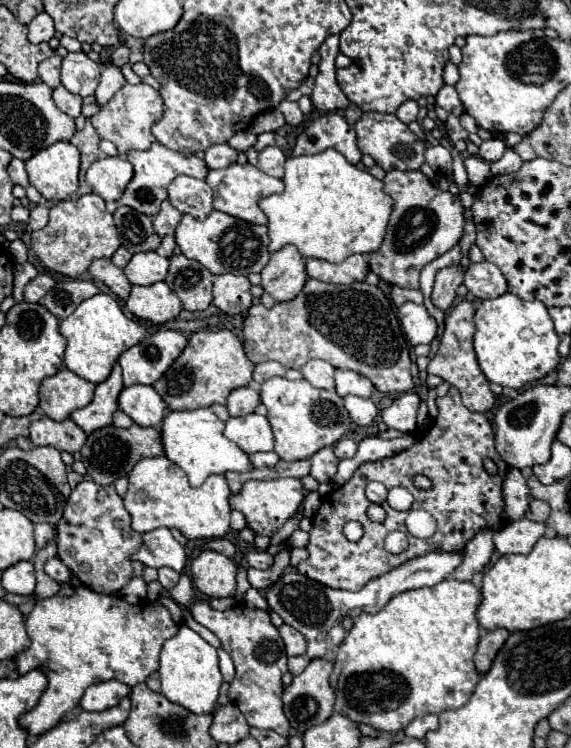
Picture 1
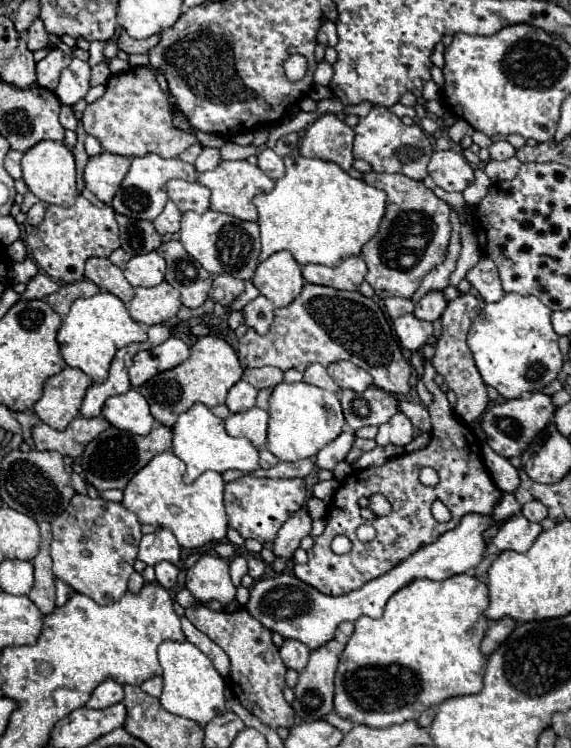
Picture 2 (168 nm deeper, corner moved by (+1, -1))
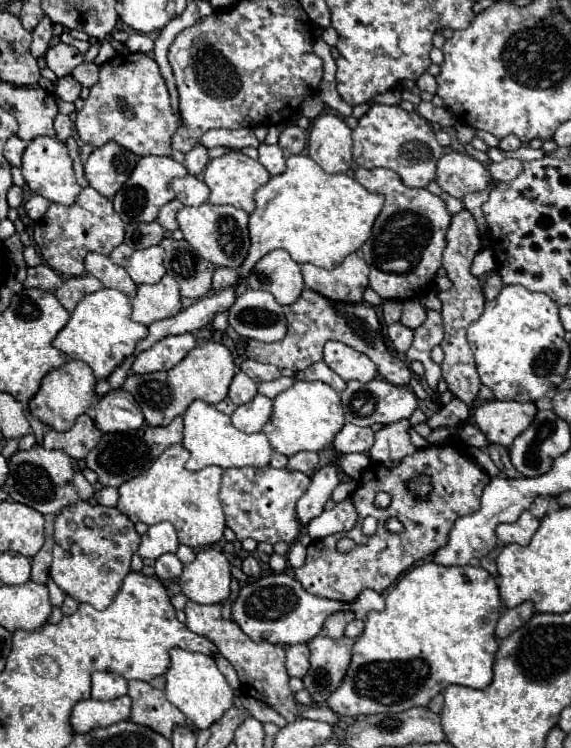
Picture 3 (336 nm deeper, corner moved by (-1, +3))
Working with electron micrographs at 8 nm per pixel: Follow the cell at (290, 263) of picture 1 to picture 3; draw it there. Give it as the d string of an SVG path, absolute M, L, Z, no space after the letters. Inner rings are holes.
M275 249L267 253L249 273L247 285L251 289L269 291L279 305L291 305L299 299L303 291L301 265L291 259L285 249Z

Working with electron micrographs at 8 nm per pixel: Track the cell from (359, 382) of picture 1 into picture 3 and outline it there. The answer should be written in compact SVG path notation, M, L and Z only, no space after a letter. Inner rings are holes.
M329 341L325 345L325 363L343 379L343 381L361 381L367 383L377 377L377 367L369 357L357 353L355 349L339 343Z

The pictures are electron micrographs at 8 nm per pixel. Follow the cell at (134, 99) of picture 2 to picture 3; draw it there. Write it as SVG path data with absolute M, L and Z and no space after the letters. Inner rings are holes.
M119 53L101 67L99 81L77 113L75 127L79 137L93 147L109 141L133 151L135 155L171 155L171 139L177 131L177 117L169 105L169 93L155 61L145 53Z

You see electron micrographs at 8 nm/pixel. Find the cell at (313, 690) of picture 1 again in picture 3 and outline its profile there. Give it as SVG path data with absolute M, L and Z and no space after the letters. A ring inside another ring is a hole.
M317 635L309 641L311 669L303 677L303 685L309 691L313 703L323 705L341 685L343 673L351 661L351 647L353 641L349 637L331 639Z

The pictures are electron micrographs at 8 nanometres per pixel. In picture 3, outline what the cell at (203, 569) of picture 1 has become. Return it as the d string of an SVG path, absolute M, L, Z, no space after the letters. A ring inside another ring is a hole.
M205 549L201 553L197 553L195 561L183 567L179 585L183 589L183 593L195 601L195 603L223 603L229 599L229 585L231 585L231 563L229 559L223 555L223 551L219 549Z

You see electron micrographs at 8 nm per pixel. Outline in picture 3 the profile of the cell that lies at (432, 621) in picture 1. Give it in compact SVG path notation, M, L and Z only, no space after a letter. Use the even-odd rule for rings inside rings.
M431 561L413 567L387 593L385 611L371 611L365 619L361 637L355 639L353 659L339 689L329 697L327 707L337 715L375 715L403 713L413 707L425 707L437 693L449 685L485 689L493 679L493 661L497 653L495 625L499 619L499 589L495 579L481 567L443 567Z

